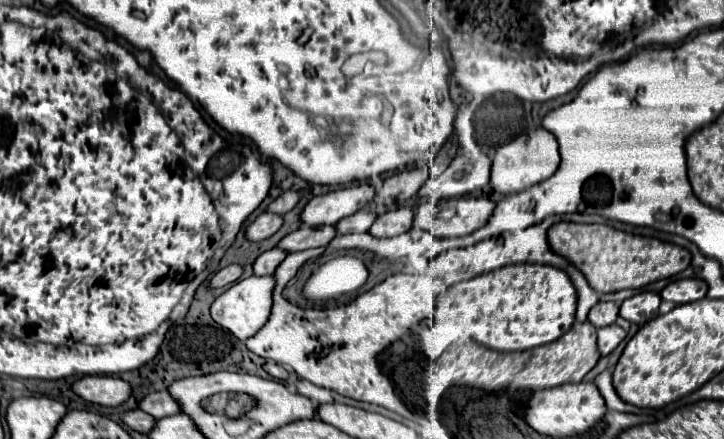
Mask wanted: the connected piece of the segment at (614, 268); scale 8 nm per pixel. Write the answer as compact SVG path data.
M558 222L548 230L550 248L570 260L588 280L588 284L604 294L624 288L642 288L654 280L670 278L688 268L692 256L686 248L656 238L634 236L606 224Z

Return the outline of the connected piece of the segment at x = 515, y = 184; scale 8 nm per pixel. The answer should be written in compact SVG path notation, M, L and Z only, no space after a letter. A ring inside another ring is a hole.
M536 128L526 134L526 140L524 140L524 134L520 134L512 142L508 142L496 150L490 184L500 194L520 192L520 190L530 188L532 184L538 184L540 180L546 180L548 176L552 176L556 172L558 164L560 164L560 154L558 154L556 138L546 128Z

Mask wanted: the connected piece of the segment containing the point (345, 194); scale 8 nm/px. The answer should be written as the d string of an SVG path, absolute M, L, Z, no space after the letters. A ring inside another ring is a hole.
M356 184L320 194L306 204L302 212L302 222L308 226L336 224L344 216L350 216L366 208L366 204L374 200L376 190L378 190L376 184Z

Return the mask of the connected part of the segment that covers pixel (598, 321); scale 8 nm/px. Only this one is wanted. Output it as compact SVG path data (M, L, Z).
M598 302L590 312L588 312L588 320L596 326L610 326L612 322L616 322L618 318L618 304L616 302Z

